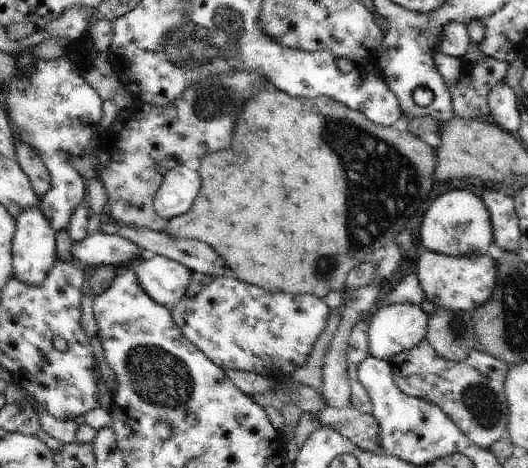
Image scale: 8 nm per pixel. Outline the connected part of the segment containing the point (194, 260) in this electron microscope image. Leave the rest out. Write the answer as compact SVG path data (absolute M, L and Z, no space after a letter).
M136 225L123 226L117 230L121 236L135 242L142 249L165 256L174 262L187 266L199 277L209 274L212 278L226 276L227 268L221 256L215 256L213 248L205 242L185 238L173 238L165 232L138 228Z

